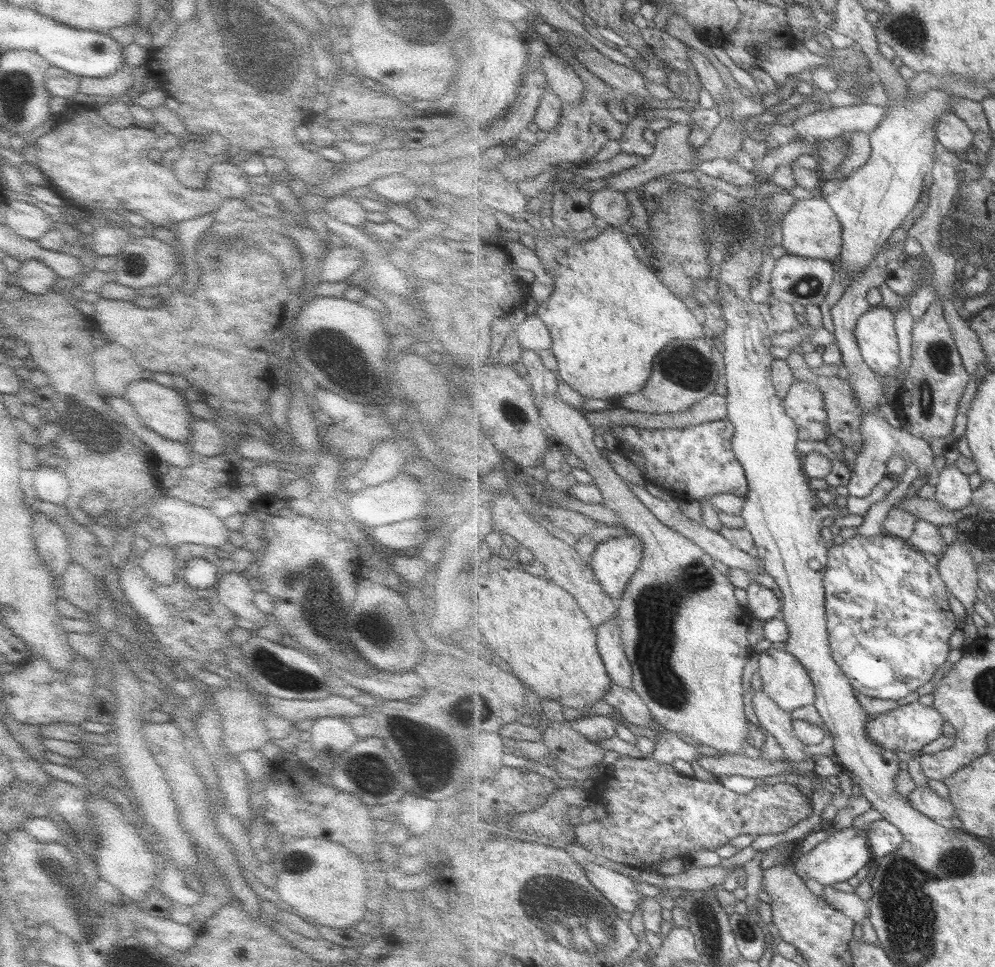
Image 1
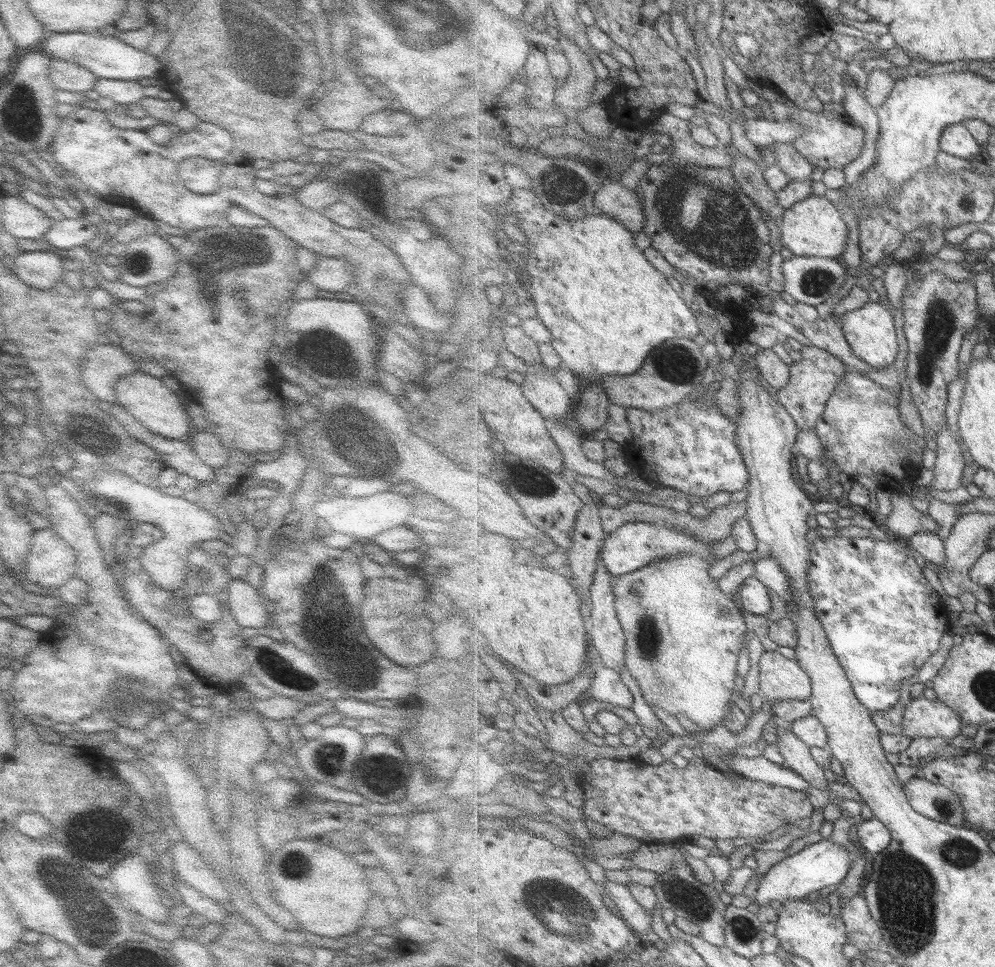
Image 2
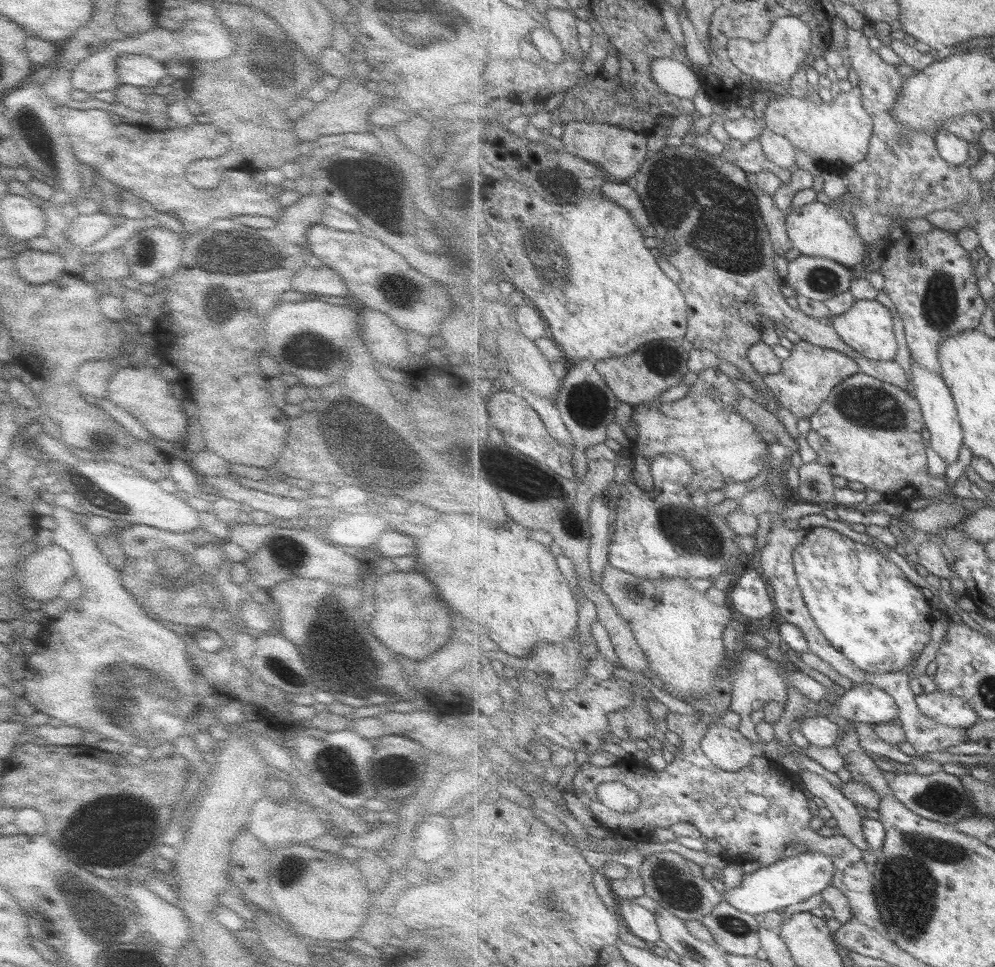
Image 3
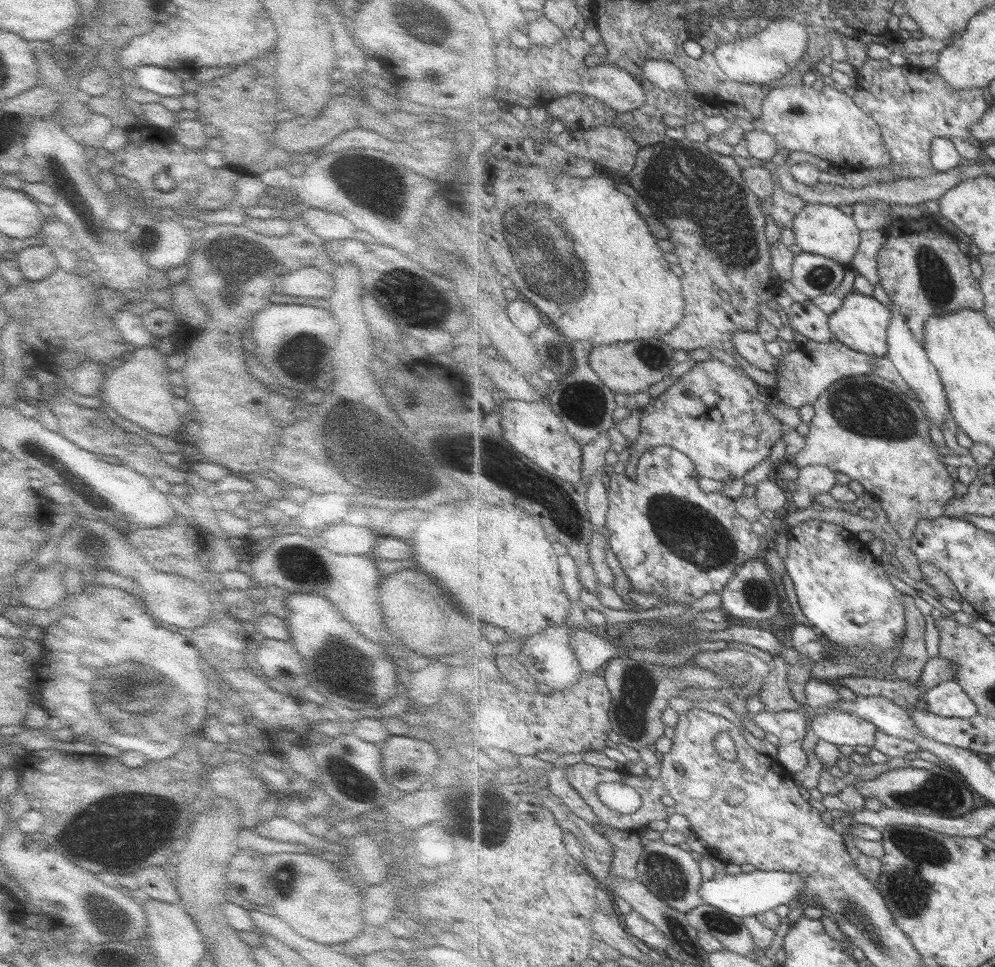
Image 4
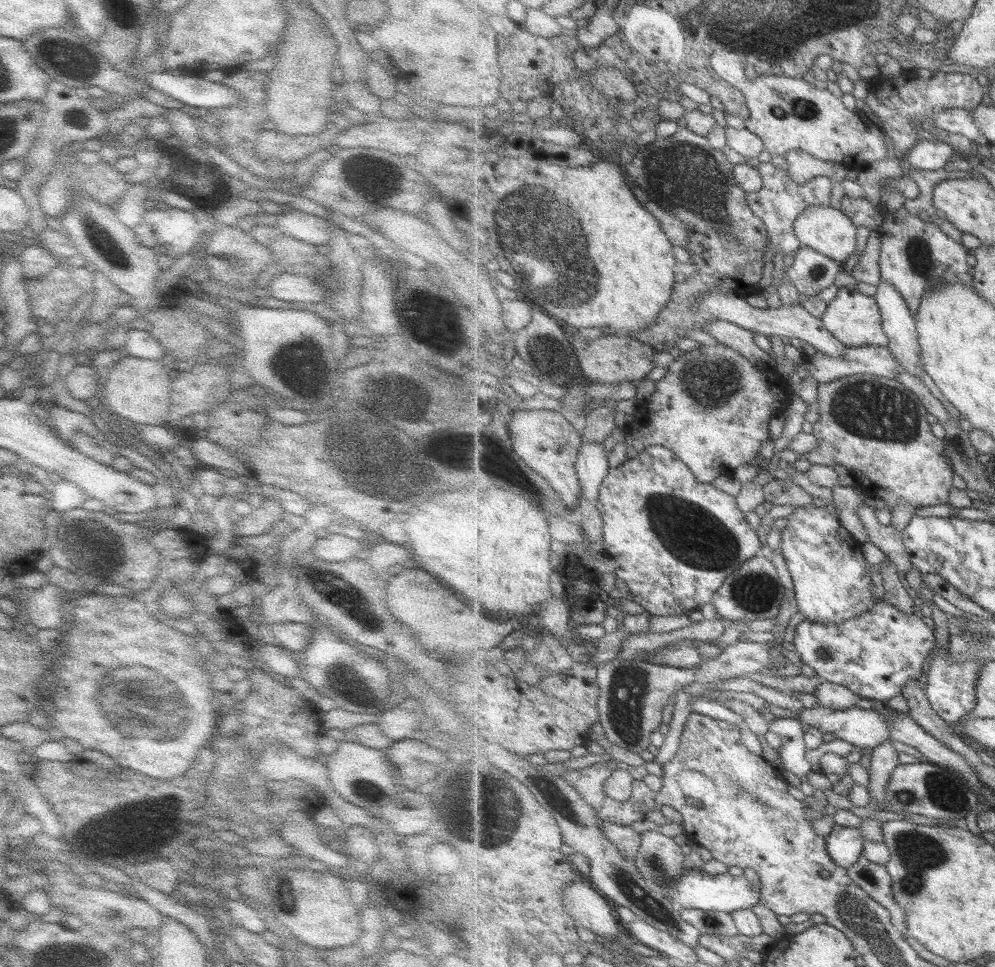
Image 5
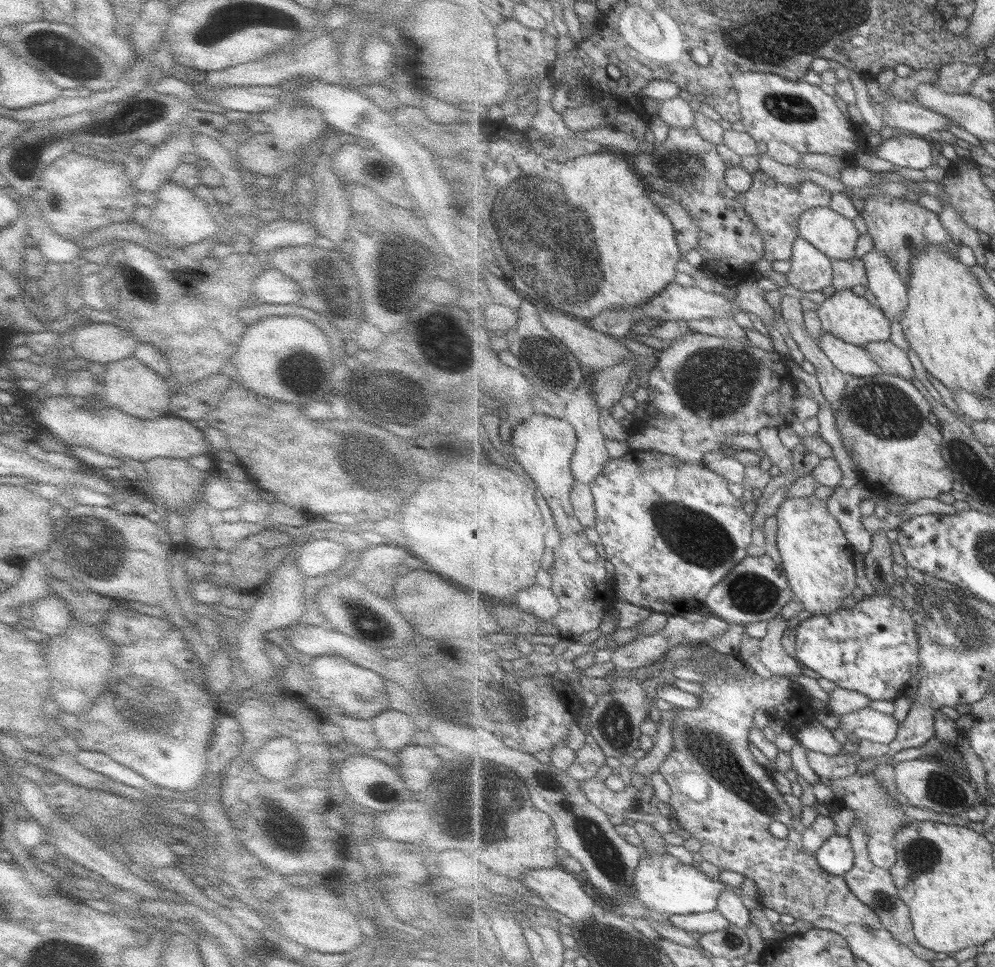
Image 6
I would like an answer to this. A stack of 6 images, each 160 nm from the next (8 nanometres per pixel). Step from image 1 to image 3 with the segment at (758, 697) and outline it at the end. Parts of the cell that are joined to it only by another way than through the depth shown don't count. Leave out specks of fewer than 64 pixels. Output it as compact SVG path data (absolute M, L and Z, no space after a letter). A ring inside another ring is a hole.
M800 770L797 774L804 783L804 788L825 802L826 808L836 820L838 835L851 839L862 851L869 849L869 841L864 831L865 818L861 817L857 805L823 776L809 770Z

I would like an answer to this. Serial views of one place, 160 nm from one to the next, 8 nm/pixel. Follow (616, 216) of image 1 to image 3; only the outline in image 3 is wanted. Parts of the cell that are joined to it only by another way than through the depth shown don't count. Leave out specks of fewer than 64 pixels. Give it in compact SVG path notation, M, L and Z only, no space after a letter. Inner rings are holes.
M626 182L623 183L605 183L601 187L601 193L605 198L616 202L619 206L625 207L636 223L640 226L645 236L655 236L656 228L653 226L649 213L641 200L639 193Z

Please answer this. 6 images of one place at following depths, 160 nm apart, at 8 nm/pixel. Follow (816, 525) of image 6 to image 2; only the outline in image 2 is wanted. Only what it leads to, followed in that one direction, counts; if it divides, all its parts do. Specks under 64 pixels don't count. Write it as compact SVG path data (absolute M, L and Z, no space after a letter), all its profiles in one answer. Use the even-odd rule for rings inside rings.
M836 535L832 538L819 538L814 540L811 544L811 571L809 571L810 591L812 592L814 601L816 602L816 613L827 640L832 644L832 649L836 657L840 659L841 666L844 667L845 672L848 674L848 679L852 682L853 690L856 692L857 698L872 712L892 709L897 703L900 702L902 693L902 686L905 680L909 680L911 676L915 676L921 666L939 652L941 648L941 638L943 634L949 633L949 611L943 605L943 598L937 594L937 590L929 584L929 580L923 574L923 568L917 564L915 556L909 550L909 544L905 544L902 540L894 540L888 538L875 539L868 535L861 538L845 538Z

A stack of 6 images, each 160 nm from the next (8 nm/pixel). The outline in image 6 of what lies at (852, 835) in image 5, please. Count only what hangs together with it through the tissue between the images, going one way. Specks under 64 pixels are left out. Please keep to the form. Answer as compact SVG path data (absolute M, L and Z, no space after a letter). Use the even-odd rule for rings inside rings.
M831 835L816 852L818 863L829 874L844 876L853 868L855 853L850 835Z

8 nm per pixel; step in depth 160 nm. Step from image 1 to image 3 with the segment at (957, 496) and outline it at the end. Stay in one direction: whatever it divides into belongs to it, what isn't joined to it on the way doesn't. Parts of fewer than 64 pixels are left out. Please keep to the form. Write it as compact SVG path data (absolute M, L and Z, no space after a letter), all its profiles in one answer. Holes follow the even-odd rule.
M912 356L910 362L915 398L920 402L924 424L930 432L930 447L947 465L955 464L959 460L959 450L964 445L964 430L951 389L945 379L934 372L929 372L924 366L920 366Z

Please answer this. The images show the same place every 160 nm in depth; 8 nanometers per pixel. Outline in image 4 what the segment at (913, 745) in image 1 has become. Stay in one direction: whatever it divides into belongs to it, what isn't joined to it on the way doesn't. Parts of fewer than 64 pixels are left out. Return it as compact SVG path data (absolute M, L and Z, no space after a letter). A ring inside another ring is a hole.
M955 677L929 690L924 699L927 710L943 718L973 718L979 713L978 706Z

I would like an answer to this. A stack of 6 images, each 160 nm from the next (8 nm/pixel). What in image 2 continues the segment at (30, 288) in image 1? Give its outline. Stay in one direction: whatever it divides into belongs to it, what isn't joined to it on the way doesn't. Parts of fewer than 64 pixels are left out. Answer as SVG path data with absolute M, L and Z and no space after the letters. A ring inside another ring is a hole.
M22 251L18 254L11 264L11 270L27 285L39 290L49 290L56 282L63 279L65 273L61 268L64 263L57 253L49 251Z

